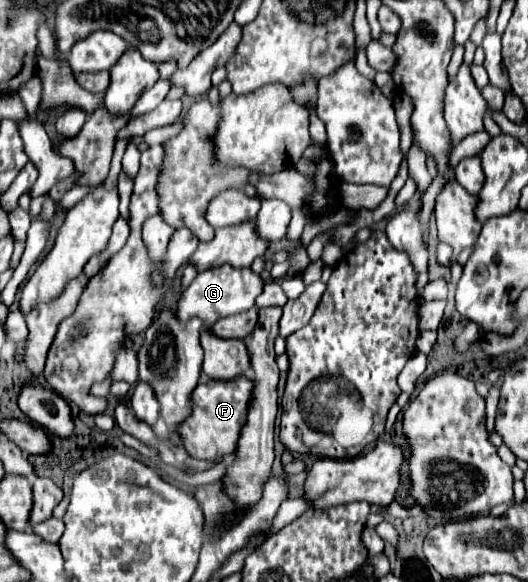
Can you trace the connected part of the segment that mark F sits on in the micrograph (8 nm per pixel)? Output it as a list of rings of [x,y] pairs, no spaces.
[[[246,377],[198,383],[194,389],[194,411],[178,425],[178,435],[182,435],[182,447],[194,459],[220,461],[224,455],[234,453],[236,439],[242,425],[246,423],[246,407],[252,393],[252,381]]]

